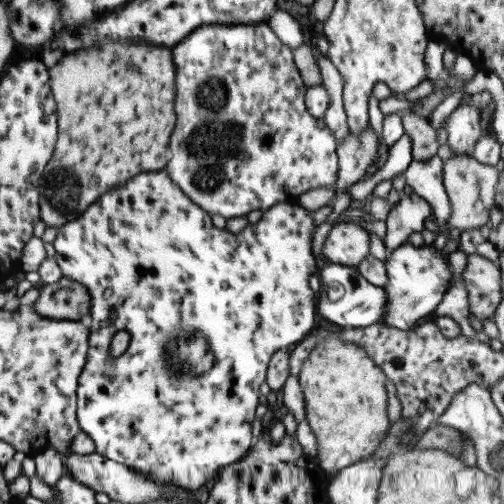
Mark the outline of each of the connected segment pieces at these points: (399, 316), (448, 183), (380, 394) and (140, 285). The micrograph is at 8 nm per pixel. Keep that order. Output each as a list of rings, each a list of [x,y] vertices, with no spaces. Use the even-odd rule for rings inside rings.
[[[408,243],[395,248],[387,253],[384,261],[387,283],[385,290],[385,311],[381,323],[393,326],[397,330],[411,330],[417,325],[417,320],[427,316],[435,310],[441,297],[449,288],[449,262],[442,250],[437,250],[432,245],[413,247]]]
[[[455,156],[442,162],[442,184],[451,206],[447,226],[459,231],[481,228],[489,220],[489,210],[493,206],[493,194],[497,184],[498,172],[493,166],[476,162],[471,156]]]
[[[320,329],[315,333],[317,342],[309,356],[305,358],[298,372],[298,384],[305,402],[305,418],[317,442],[316,460],[320,469],[332,477],[345,466],[373,455],[381,444],[383,436],[388,434],[386,377],[379,366],[375,366],[365,350],[355,344],[343,342],[335,332]]]
[[[148,171],[120,187],[115,187],[101,196],[84,210],[77,220],[70,220],[56,230],[53,240],[54,261],[61,269],[61,276],[77,281],[85,286],[89,293],[89,312],[86,321],[89,325],[87,334],[86,361],[77,378],[76,386],[76,421],[94,444],[95,453],[135,470],[147,480],[187,490],[195,490],[204,482],[212,481],[217,472],[224,466],[237,462],[247,452],[254,439],[251,436],[251,422],[259,400],[259,384],[265,381],[266,366],[271,355],[285,349],[289,344],[301,341],[313,328],[313,310],[315,299],[313,291],[307,284],[314,267],[319,268],[321,261],[311,254],[312,213],[307,212],[295,202],[277,203],[262,211],[255,223],[231,234],[225,228],[213,227],[210,214],[193,204],[189,197],[162,171]],[[119,330],[129,334],[126,350],[115,358],[109,355],[111,337]]]

